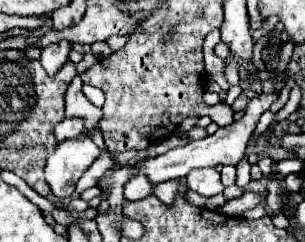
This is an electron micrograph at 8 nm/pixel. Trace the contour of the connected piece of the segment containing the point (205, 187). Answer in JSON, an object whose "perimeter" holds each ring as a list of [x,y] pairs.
{"perimeter":[[[195,168],[187,174],[187,186],[201,196],[213,196],[223,192],[219,172],[215,168]]]}

